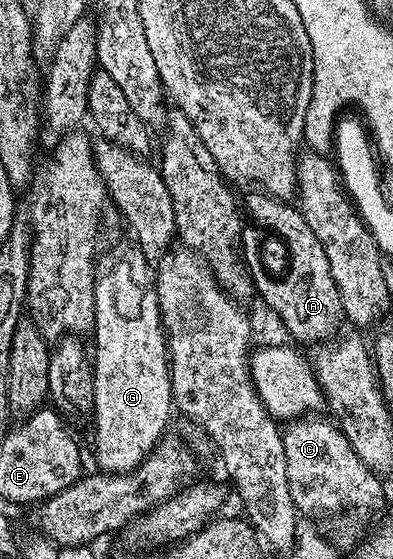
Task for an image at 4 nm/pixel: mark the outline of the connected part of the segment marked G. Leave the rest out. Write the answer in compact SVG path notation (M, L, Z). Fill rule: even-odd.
M133 243L122 244L111 252L106 252L97 257L96 271L94 273L94 348L92 344L92 363L94 365L94 456L103 473L130 472L158 445L167 431L166 423L170 420L170 412L175 411L174 395L172 394L172 382L170 381L170 361L168 359L168 337L162 326L162 311L158 305L158 286L155 273L152 271L151 261L146 259L142 249Z

